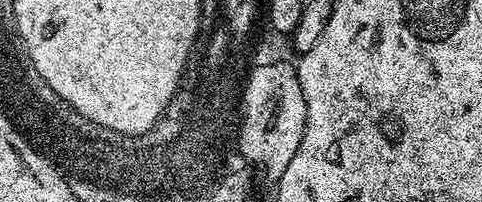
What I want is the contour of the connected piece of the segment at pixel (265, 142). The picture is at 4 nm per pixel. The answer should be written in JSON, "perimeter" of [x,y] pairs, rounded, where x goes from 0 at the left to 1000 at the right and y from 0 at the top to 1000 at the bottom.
{"perimeter":[[[554,307],[539,347],[529,337],[519,361],[521,446],[512,446],[512,554],[506,564],[494,748],[531,847],[535,847],[533,837],[548,842],[562,891],[575,891],[591,851],[591,832],[600,832],[600,792],[608,792],[608,772],[616,772],[616,733],[629,688],[637,609],[633,455],[624,436],[620,351],[606,312],[602,327],[595,307]]]}

